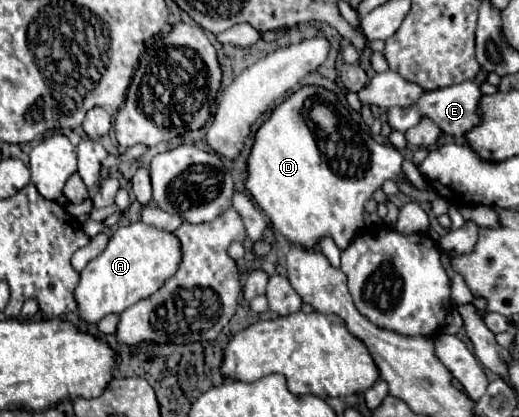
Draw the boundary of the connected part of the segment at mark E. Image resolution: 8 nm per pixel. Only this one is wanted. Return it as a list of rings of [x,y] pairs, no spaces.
[[[463,81],[459,85],[451,85],[451,87],[445,87],[445,89],[427,91],[415,105],[389,107],[387,109],[387,119],[389,119],[389,125],[393,129],[407,131],[409,127],[415,127],[423,117],[429,117],[445,135],[463,137],[465,133],[469,133],[473,127],[477,127],[481,123],[481,115],[479,115],[481,97],[483,97],[483,93],[481,93],[481,89],[475,81]]]

